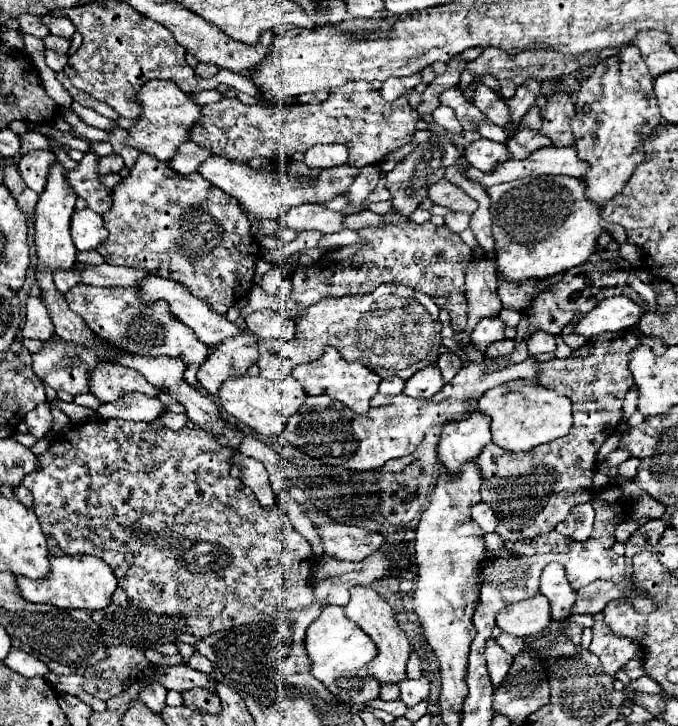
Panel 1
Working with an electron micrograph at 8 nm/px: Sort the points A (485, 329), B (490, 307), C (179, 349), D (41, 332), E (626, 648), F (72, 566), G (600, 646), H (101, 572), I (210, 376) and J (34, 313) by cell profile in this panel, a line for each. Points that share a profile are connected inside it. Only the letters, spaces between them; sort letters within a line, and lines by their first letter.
A
B
C
D J
E G
F H
I

